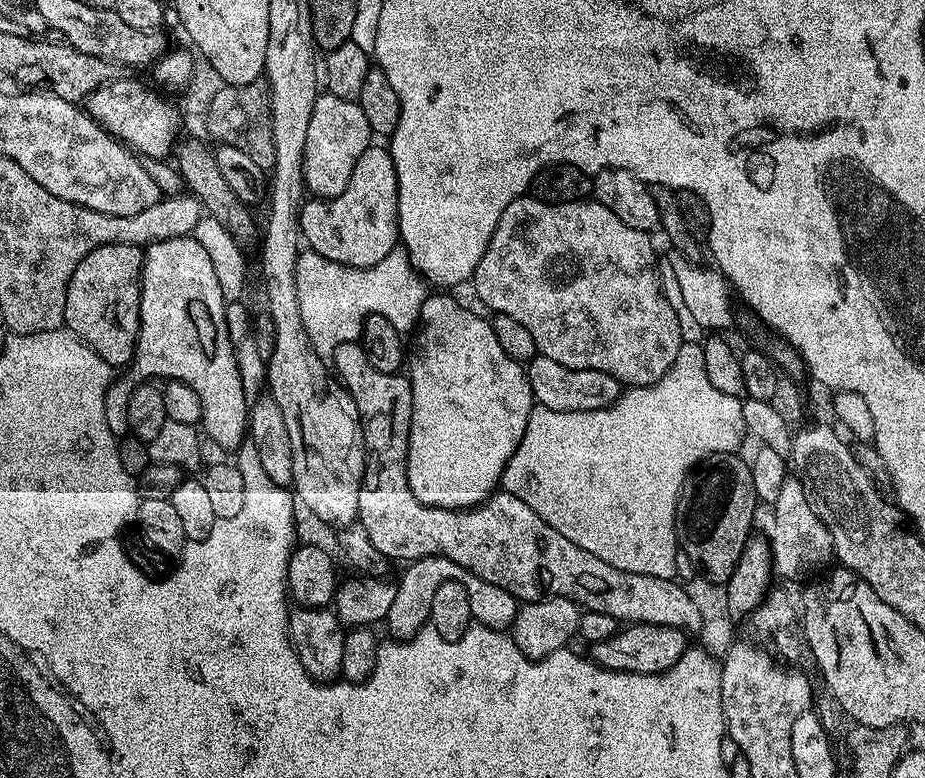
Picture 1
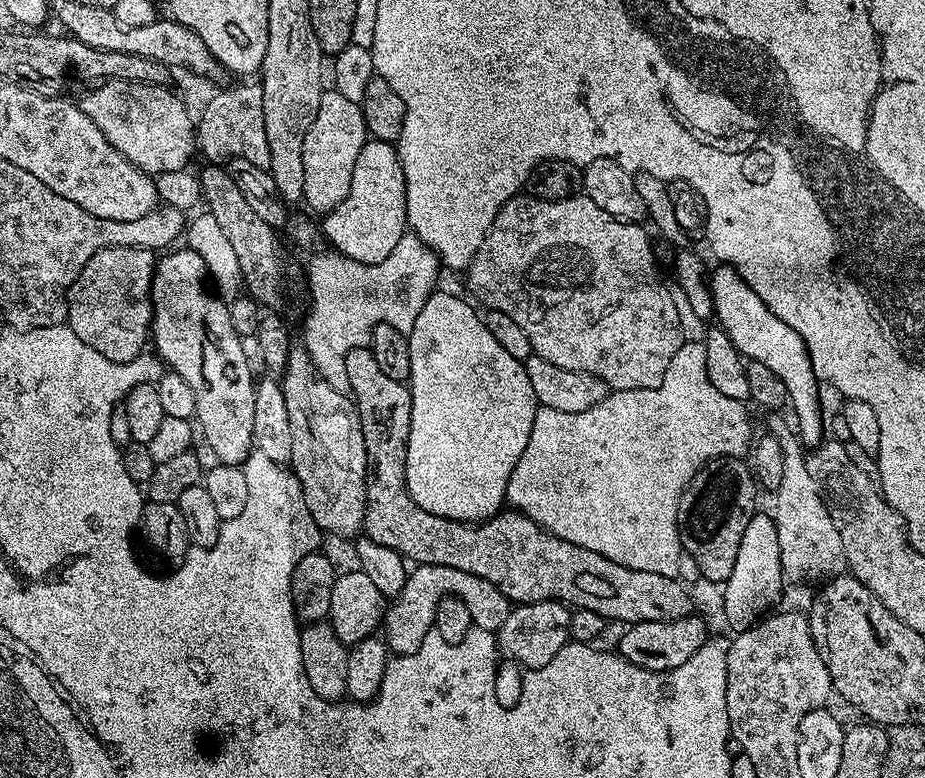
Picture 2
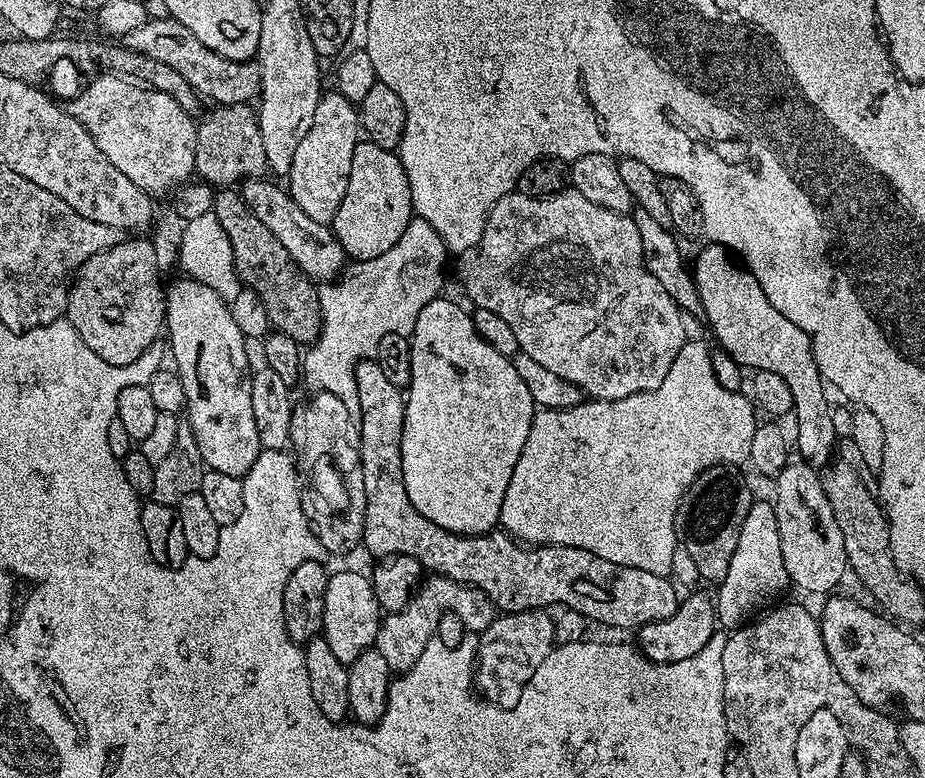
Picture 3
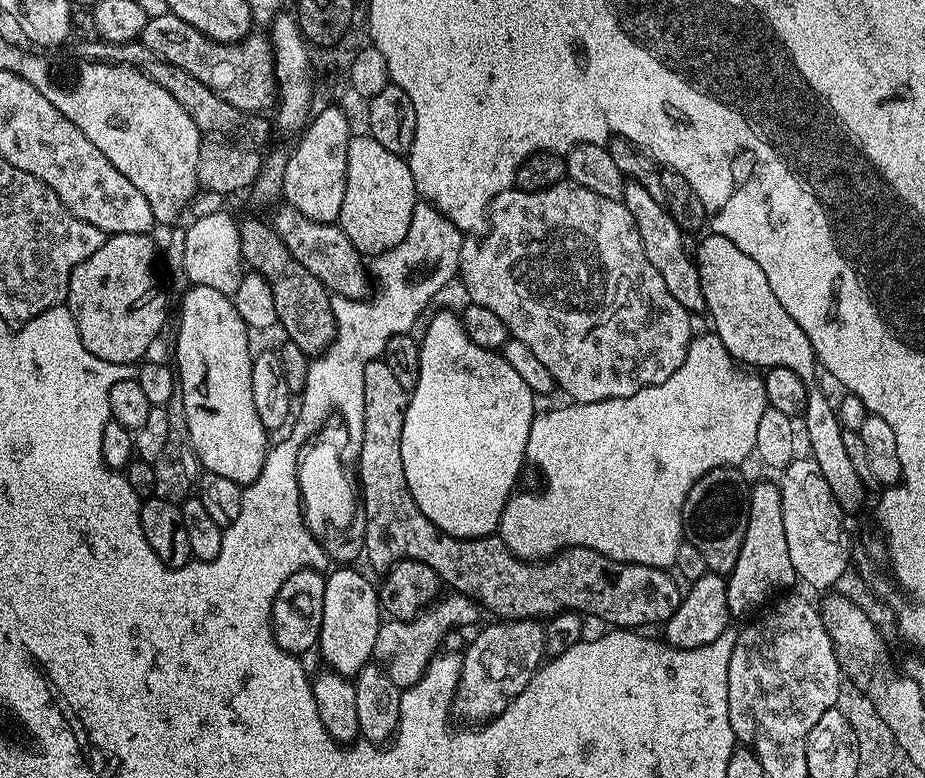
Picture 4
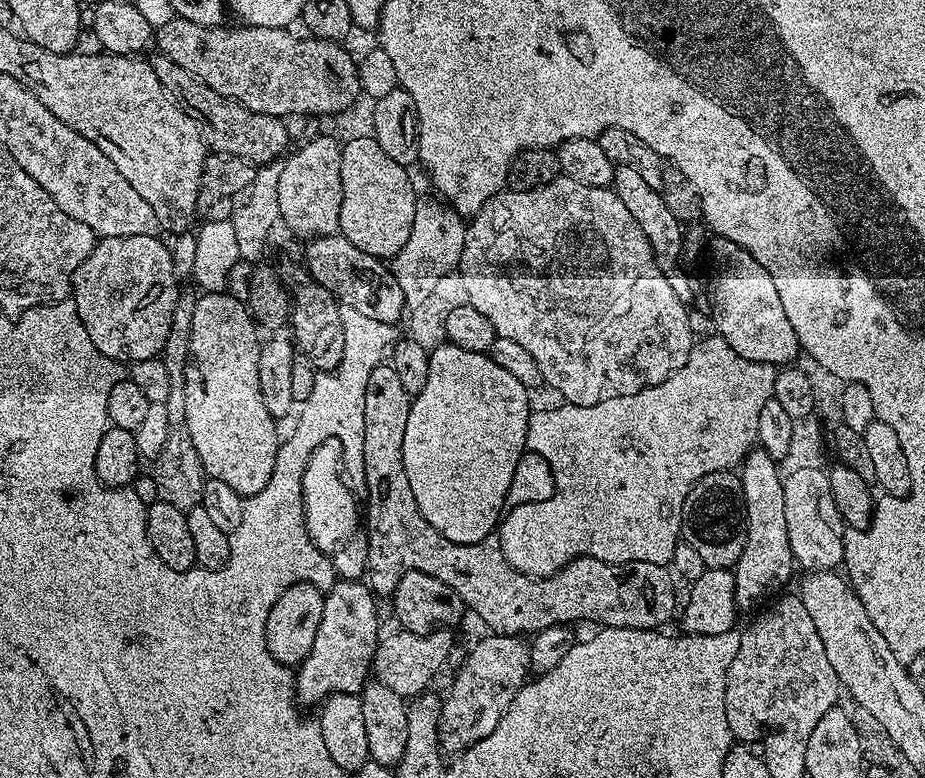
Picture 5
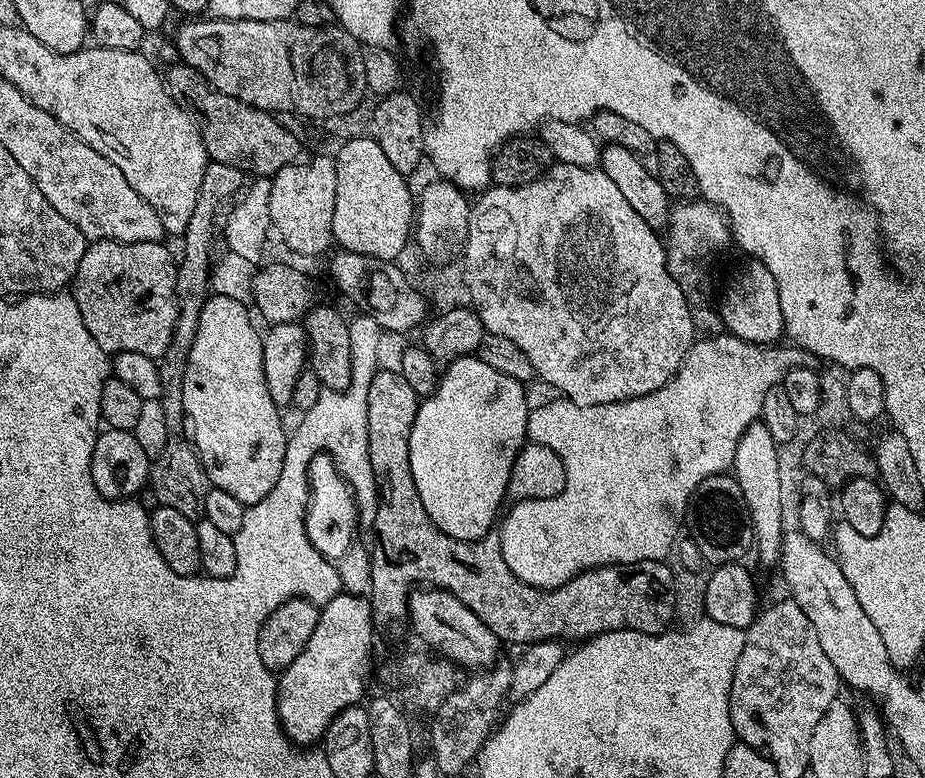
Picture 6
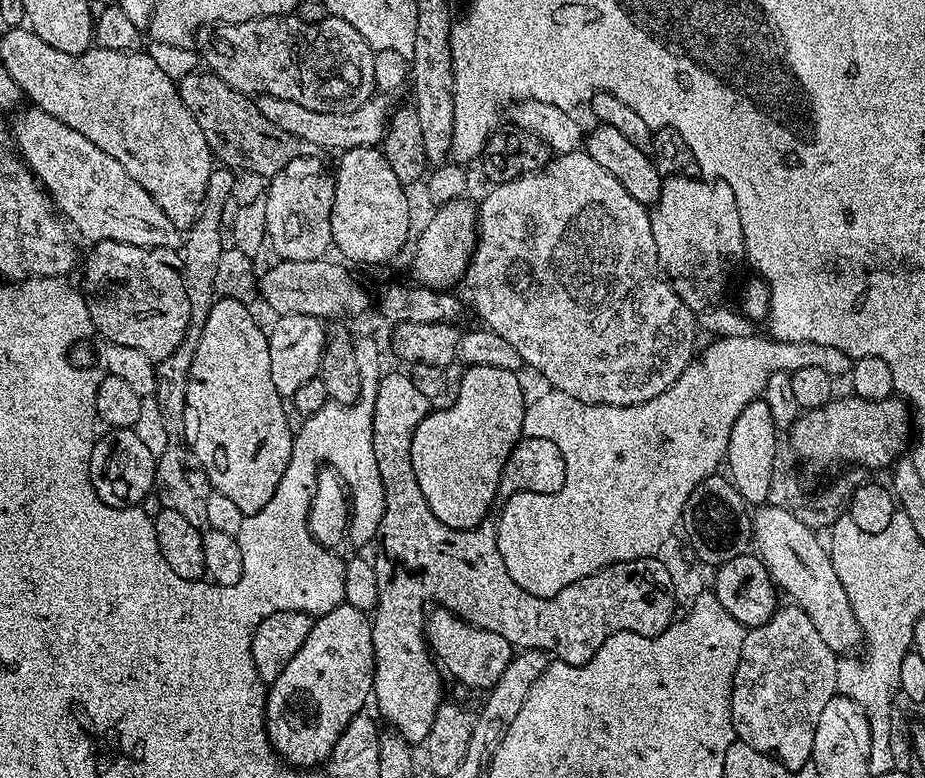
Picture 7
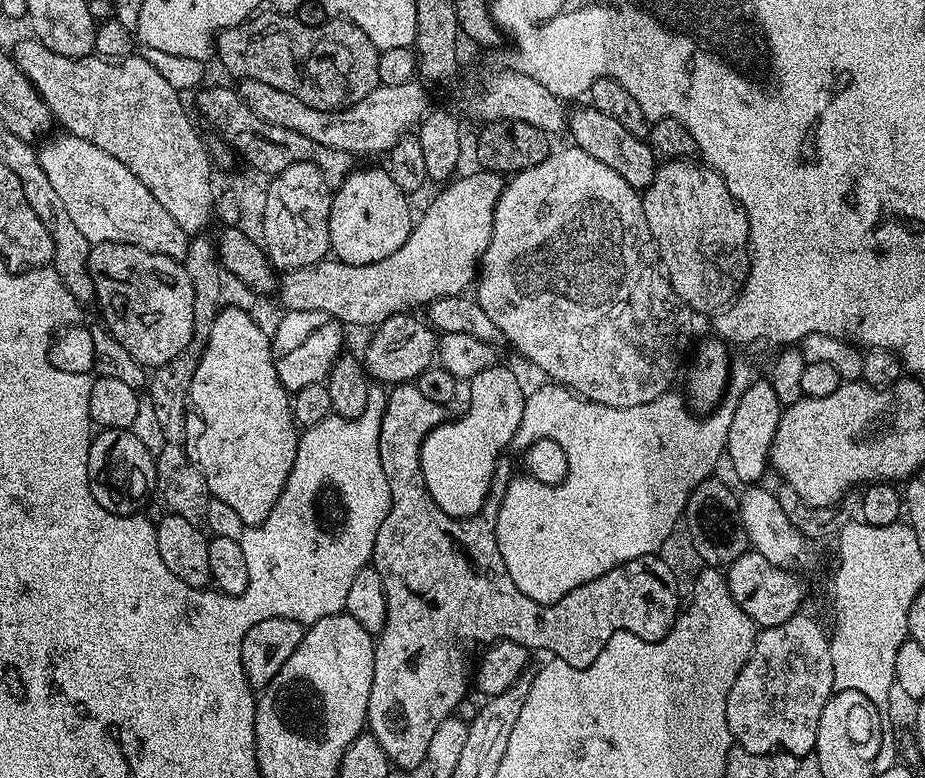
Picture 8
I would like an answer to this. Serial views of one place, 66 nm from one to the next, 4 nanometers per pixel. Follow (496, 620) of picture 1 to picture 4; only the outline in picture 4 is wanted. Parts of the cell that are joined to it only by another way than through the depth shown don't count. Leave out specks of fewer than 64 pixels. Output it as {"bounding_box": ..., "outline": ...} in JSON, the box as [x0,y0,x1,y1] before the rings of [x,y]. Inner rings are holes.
{"bounding_box":[372,591,482,690],"outline":[[[453,591],[452,596],[441,595],[440,601],[432,602],[419,614],[413,615],[408,620],[385,619],[378,630],[378,638],[374,642],[372,655],[375,663],[380,664],[394,682],[402,690],[414,686],[428,669],[428,663],[433,656],[441,651],[443,636],[452,629],[459,629],[464,624],[472,624],[479,618],[482,608],[471,596],[464,596],[458,591]]]}

